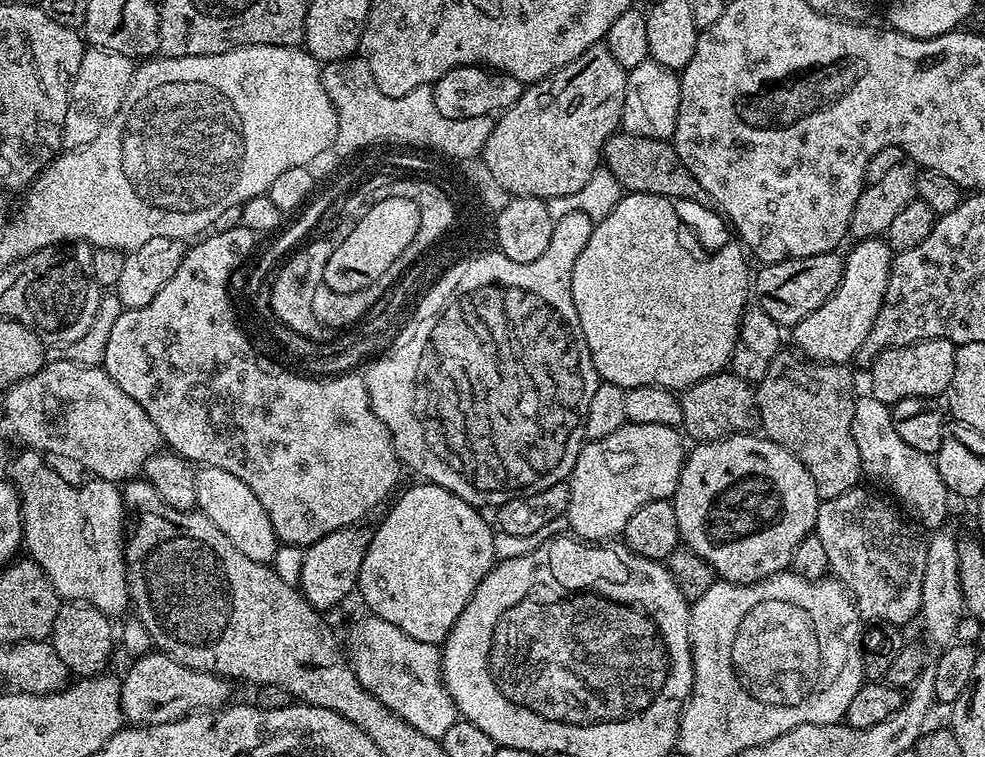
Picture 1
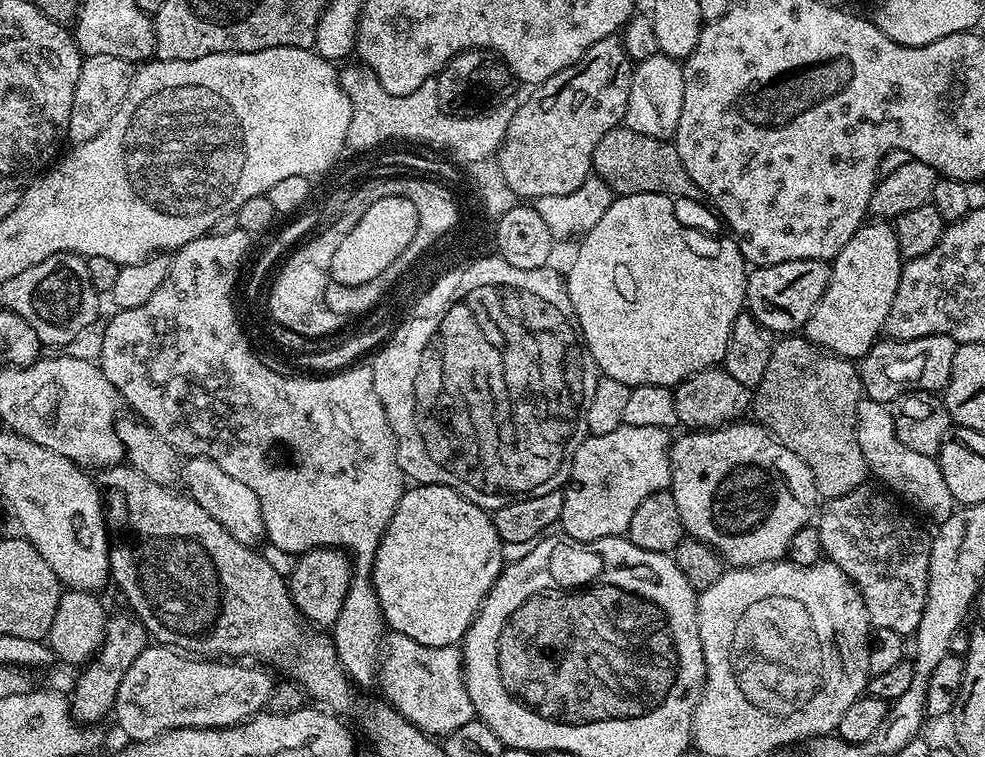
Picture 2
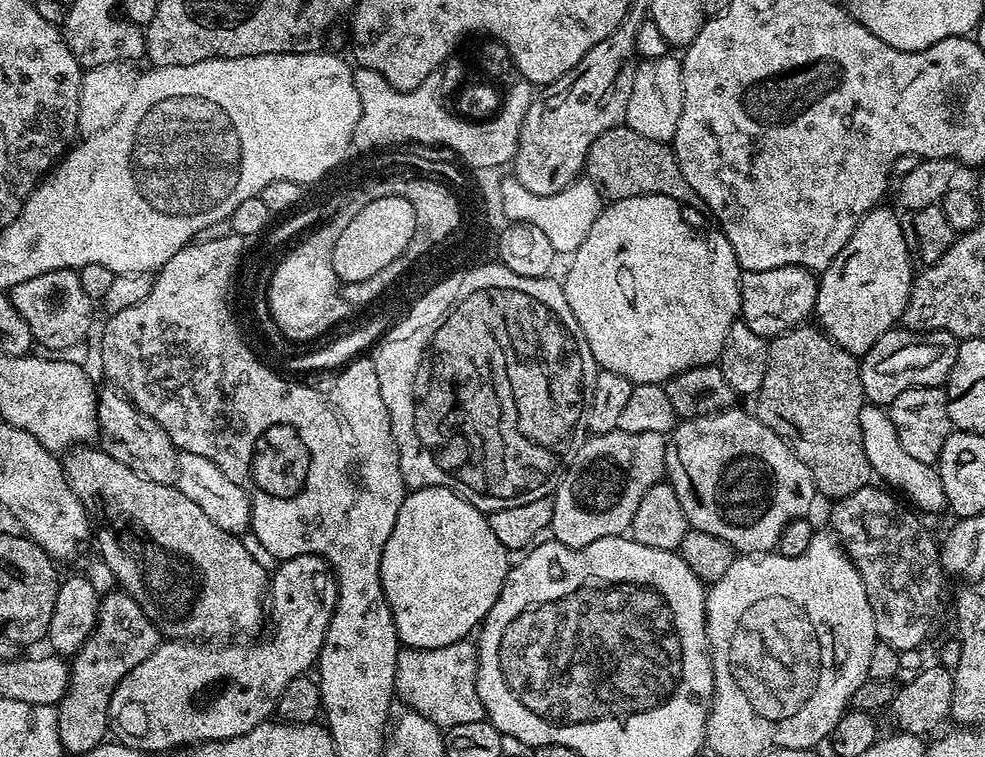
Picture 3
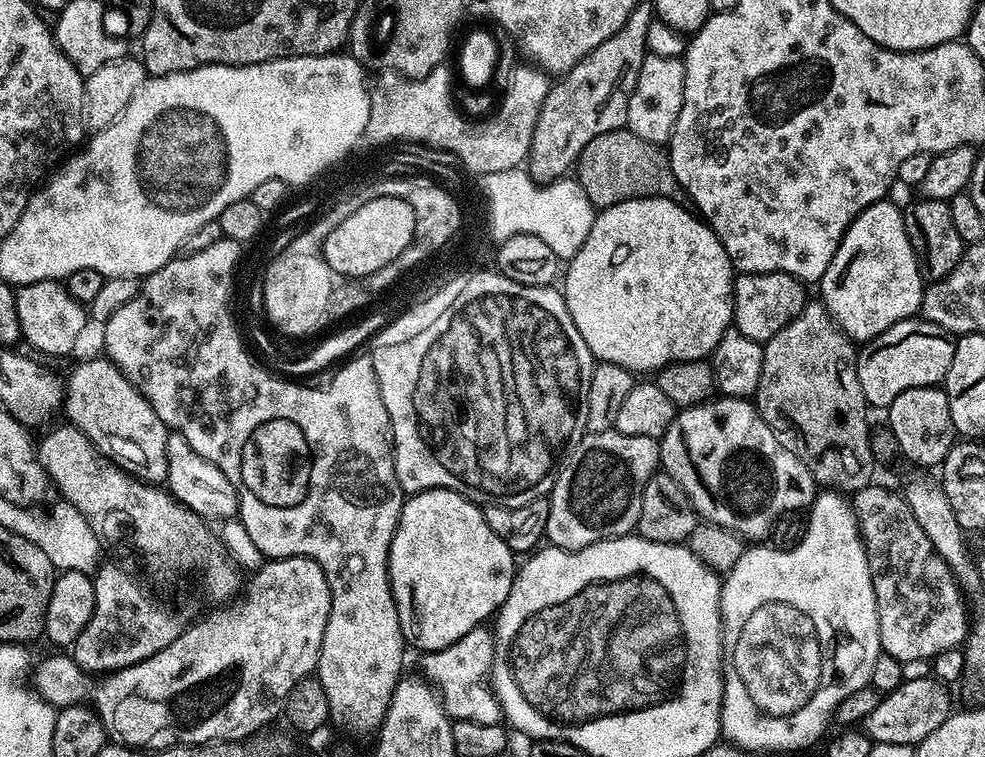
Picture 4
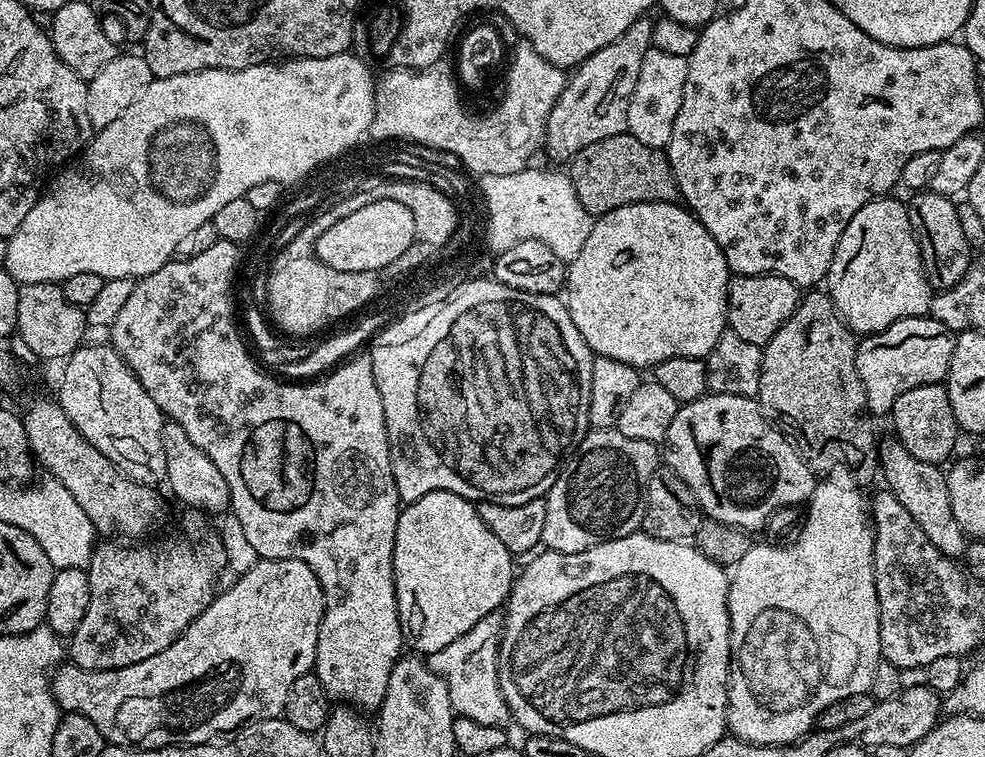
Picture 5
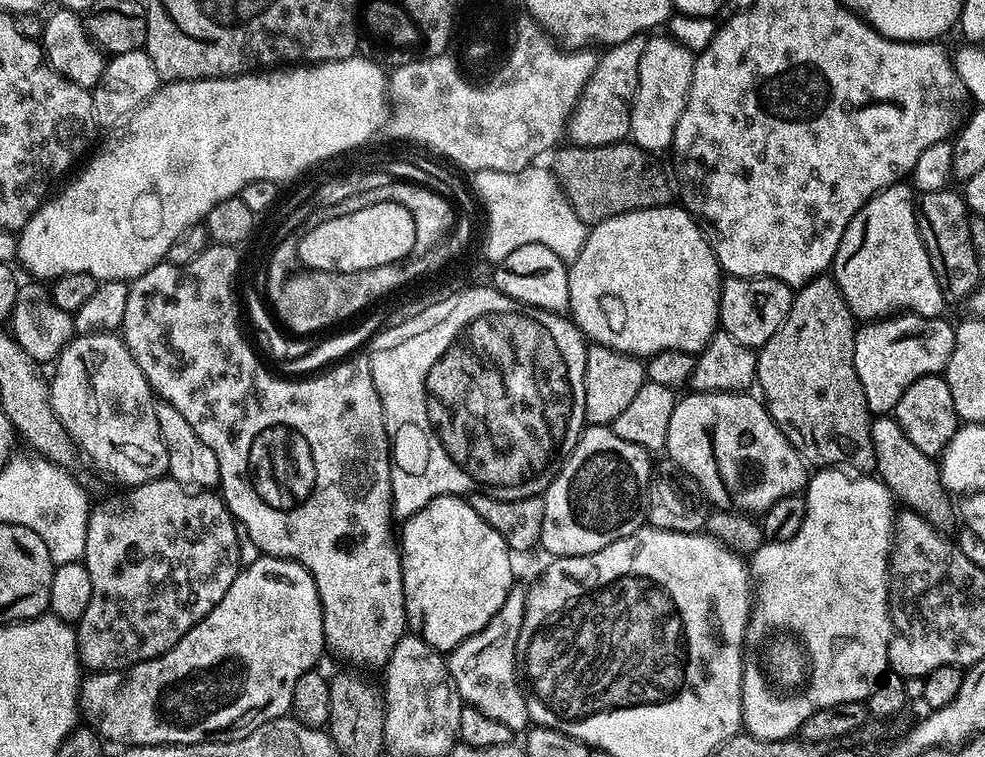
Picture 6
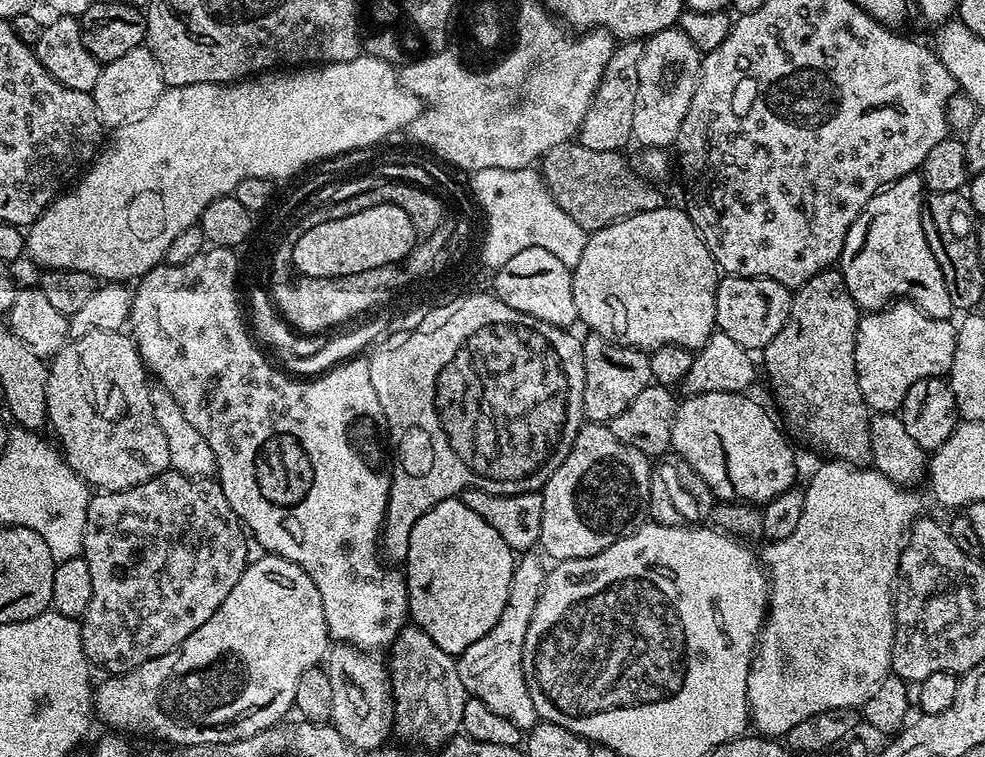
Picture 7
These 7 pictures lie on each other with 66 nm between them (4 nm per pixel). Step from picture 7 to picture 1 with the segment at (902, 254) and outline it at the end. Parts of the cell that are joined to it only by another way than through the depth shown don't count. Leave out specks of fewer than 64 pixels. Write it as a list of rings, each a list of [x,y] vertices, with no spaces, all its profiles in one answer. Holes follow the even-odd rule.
[[[883,239],[858,240],[851,246],[853,248],[844,256],[842,282],[838,290],[834,290],[834,294],[830,294],[830,298],[826,298],[826,302],[814,310],[814,314],[806,314],[806,318],[791,329],[793,342],[801,348],[799,351],[807,359],[821,364],[855,361],[870,326],[874,324],[874,318],[878,316],[890,278],[894,253]]]

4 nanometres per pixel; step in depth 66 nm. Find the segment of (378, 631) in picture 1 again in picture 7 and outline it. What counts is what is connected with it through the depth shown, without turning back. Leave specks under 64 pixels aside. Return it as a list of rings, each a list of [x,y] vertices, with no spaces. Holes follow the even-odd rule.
[[[524,554],[515,561],[510,594],[498,622],[494,622],[494,626],[482,634],[478,642],[466,646],[466,650],[456,660],[456,669],[469,697],[486,702],[494,714],[502,714],[502,718],[514,722],[514,726],[522,730],[533,728],[538,723],[534,698],[530,698],[524,677],[524,643],[526,630],[534,618],[534,606],[544,588],[546,568],[540,565],[539,555],[532,555],[536,554]]]

